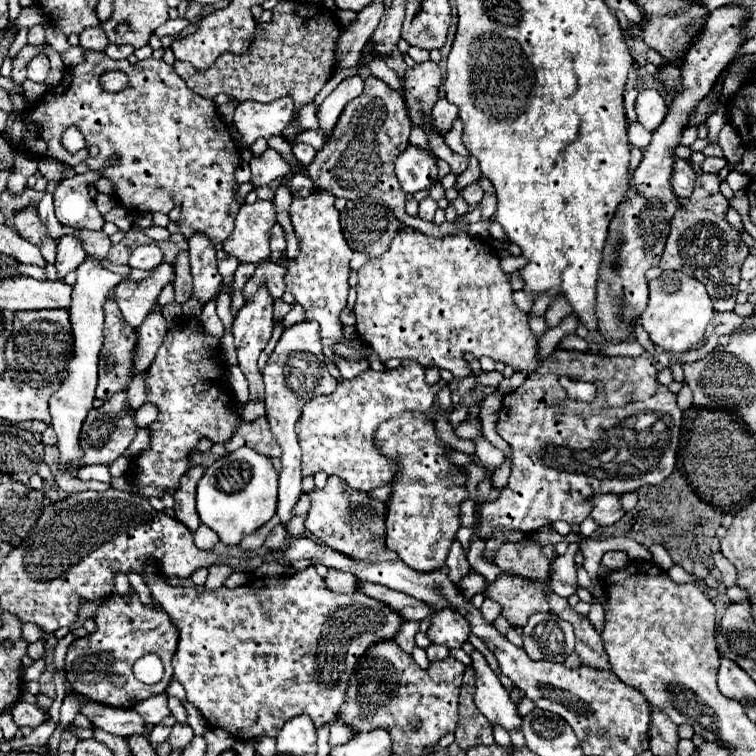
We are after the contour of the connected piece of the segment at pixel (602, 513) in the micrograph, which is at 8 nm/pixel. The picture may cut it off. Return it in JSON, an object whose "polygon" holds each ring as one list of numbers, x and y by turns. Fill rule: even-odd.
{"polygon":[[602,494,602,496,594,496,592,498,592,512,590,516,600,524,600,526,610,526,610,524,616,524,622,516,624,516,624,510,620,506,620,496,616,494]]}

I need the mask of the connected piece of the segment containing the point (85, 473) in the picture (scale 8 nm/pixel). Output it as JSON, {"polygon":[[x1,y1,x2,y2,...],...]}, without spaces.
{"polygon":[[94,464,94,466,86,466,78,472,78,478,80,480,100,480,100,482,110,482,110,472,108,472,108,466,104,464]]}

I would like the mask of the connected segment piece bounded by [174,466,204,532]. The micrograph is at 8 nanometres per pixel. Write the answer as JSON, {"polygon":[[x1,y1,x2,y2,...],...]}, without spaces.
{"polygon":[[194,466,180,482,180,488,178,492,174,494,174,500,176,500,176,518,186,526,190,528,192,532,196,532,196,528,200,526,200,520,198,520,198,514,196,514,196,484,198,480,202,478,204,474,204,468,202,466]]}

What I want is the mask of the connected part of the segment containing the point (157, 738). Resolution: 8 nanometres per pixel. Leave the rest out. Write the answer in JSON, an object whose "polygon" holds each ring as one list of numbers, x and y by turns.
{"polygon":[[170,716,170,718,166,718,166,720,162,720,160,724,156,724,154,728,152,728,152,732,150,732,150,742,152,742,152,746,156,746,156,744,160,744,162,740,166,740,168,736,170,736,170,730,172,730,172,725,176,723,176,719,174,716]]}

